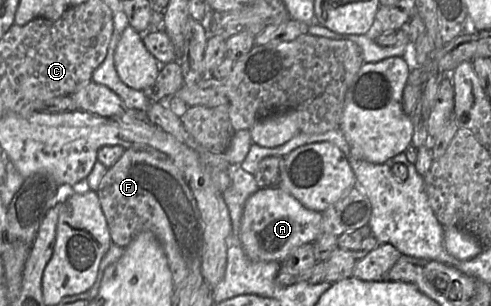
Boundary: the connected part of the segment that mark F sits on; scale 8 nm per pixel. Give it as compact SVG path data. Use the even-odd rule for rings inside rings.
M125 149L120 159L112 167L110 167L107 170L106 174L103 176L99 184L97 194L99 197L101 208L107 220L113 244L125 248L136 237L137 234L143 231L150 231L157 237L165 251L168 260L169 268L172 273L174 289L177 288L191 274L193 270L199 270L199 268L201 268L204 245L204 225L201 218L201 214L198 209L197 202L192 195L192 191L188 186L187 182L185 181L182 173L170 160L159 158L156 155L143 150Z

